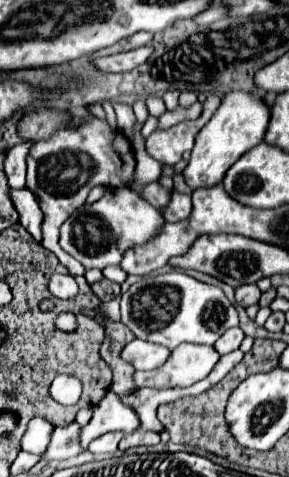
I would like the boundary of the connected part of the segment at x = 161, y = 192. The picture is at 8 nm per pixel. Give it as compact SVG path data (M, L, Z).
M149 183L149 185L141 191L141 197L147 199L147 201L149 201L151 205L155 205L157 209L161 209L161 207L167 203L167 199L169 199L169 191L163 189L159 183Z

